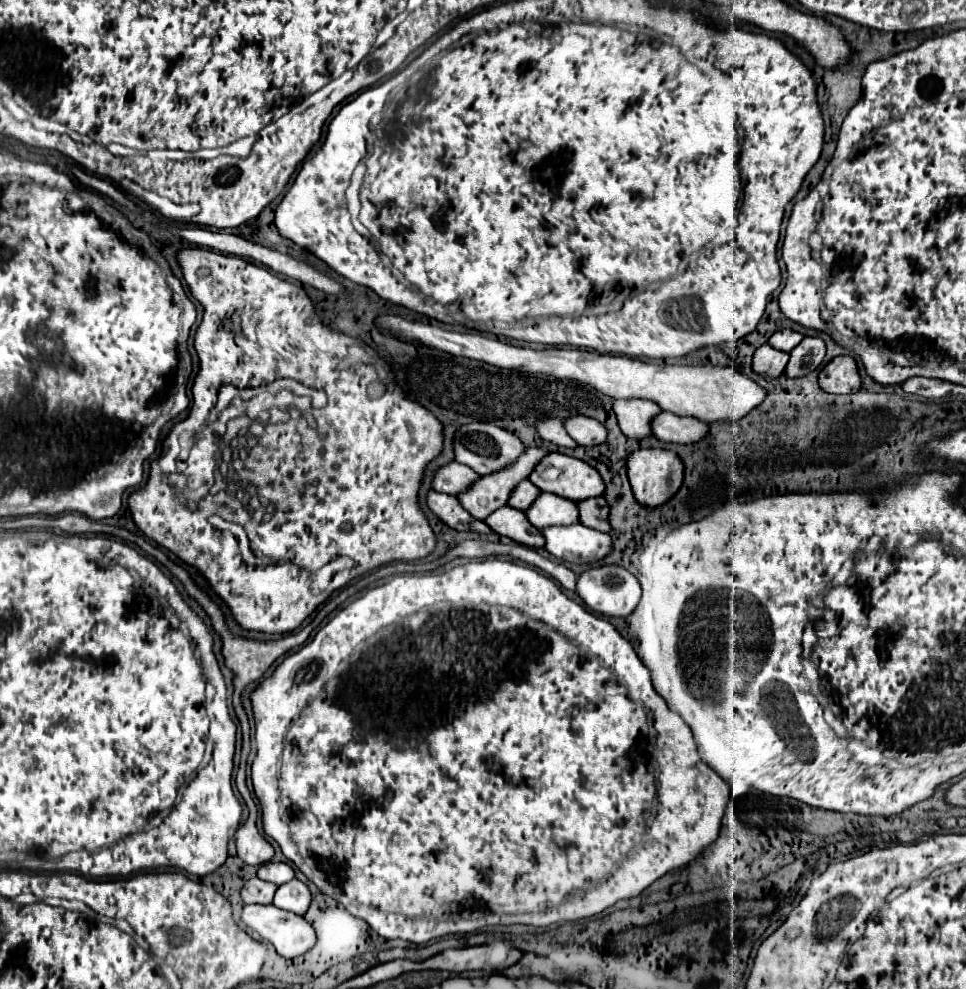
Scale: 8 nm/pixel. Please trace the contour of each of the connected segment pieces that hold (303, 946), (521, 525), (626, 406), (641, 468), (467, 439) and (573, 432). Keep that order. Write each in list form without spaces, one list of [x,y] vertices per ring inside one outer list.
[[[273,904],[245,906],[241,920],[251,930],[259,932],[265,942],[273,944],[285,958],[297,958],[315,946],[313,926],[303,916],[291,914]]]
[[[503,506],[499,510],[495,510],[485,524],[495,530],[499,536],[507,536],[511,540],[515,540],[517,544],[527,544],[531,548],[543,548],[543,534],[531,526],[531,522],[527,522],[527,516],[521,510],[515,510],[511,506]]]
[[[613,400],[613,410],[619,420],[619,428],[625,436],[653,436],[651,422],[661,412],[661,408],[651,400]]]
[[[635,450],[627,468],[635,500],[641,506],[669,502],[683,482],[683,462],[669,450]]]
[[[473,422],[473,424],[461,426],[455,432],[455,460],[461,464],[467,464],[481,476],[495,474],[495,470],[503,470],[503,468],[511,466],[515,462],[515,458],[519,458],[519,454],[523,454],[523,450],[525,450],[525,444],[515,434],[511,434],[499,426],[487,424],[487,422]]]
[[[575,416],[565,422],[565,430],[569,436],[581,446],[599,446],[607,440],[607,428],[587,416]]]

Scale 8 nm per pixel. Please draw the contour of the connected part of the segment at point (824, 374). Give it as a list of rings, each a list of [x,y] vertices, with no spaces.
[[[851,356],[833,358],[819,372],[819,386],[829,394],[853,394],[861,388],[861,378],[857,364]]]

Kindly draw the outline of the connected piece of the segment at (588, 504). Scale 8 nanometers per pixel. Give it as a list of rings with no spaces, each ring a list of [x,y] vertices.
[[[603,496],[599,498],[589,498],[577,504],[579,506],[579,518],[581,524],[587,528],[595,528],[599,532],[611,532],[611,524],[607,522],[609,518],[609,506]]]

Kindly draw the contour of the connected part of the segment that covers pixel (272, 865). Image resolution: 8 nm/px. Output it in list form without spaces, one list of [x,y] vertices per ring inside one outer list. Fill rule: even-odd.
[[[267,862],[267,864],[261,864],[259,866],[257,876],[261,880],[265,880],[265,882],[273,882],[273,884],[281,886],[281,884],[293,880],[295,878],[295,872],[293,872],[293,868],[289,864],[283,864],[283,862],[279,862],[279,864],[277,862]]]

